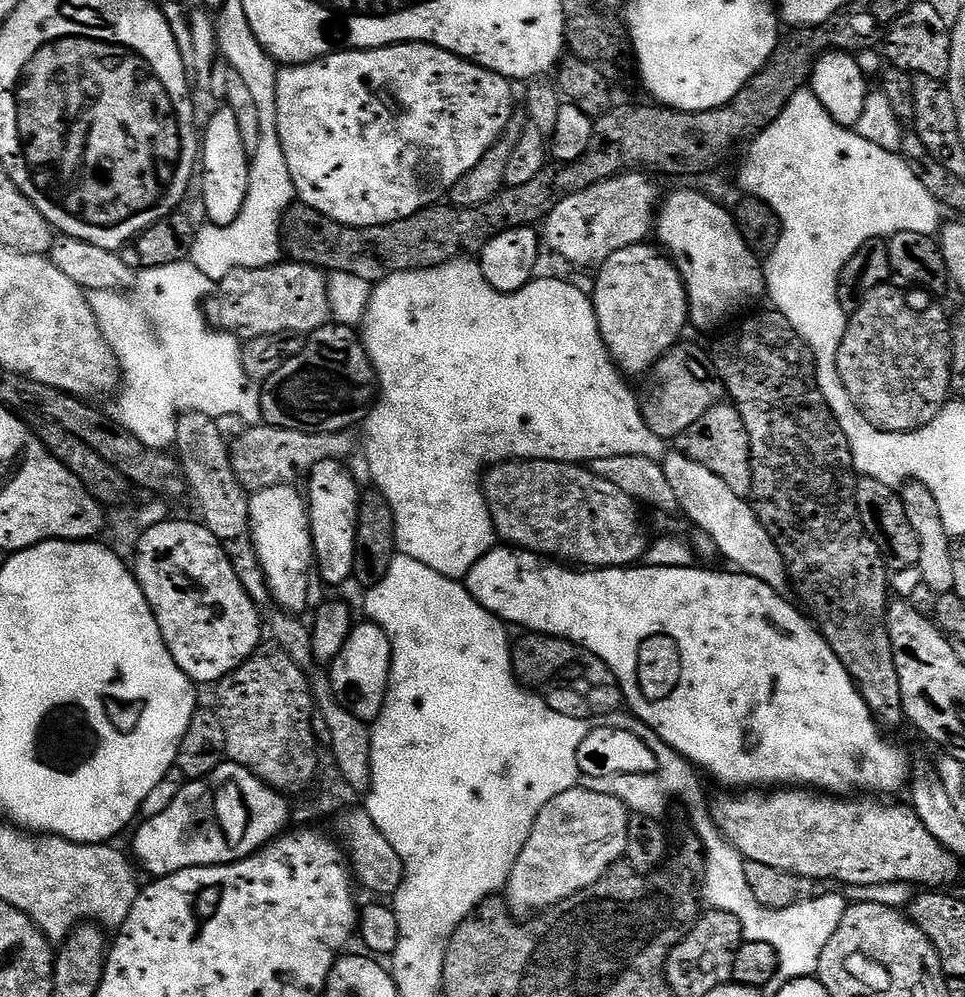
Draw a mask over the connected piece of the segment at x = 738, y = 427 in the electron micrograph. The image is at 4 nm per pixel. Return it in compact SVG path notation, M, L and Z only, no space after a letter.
M721 402L706 410L706 414L702 414L702 418L694 422L694 426L690 426L678 437L678 448L694 462L706 466L708 470L714 470L714 474L718 474L718 478L722 478L726 486L734 490L734 494L751 497L754 474L750 438L742 422L742 414L731 403Z

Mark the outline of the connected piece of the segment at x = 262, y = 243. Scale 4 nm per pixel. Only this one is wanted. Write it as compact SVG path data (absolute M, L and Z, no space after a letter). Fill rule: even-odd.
M258 104L255 105L254 111L260 115L260 141L257 142L256 152L254 148L254 155L250 160L246 202L234 222L204 222L196 229L190 263L193 268L202 270L202 274L206 274L206 278L213 282L222 281L231 272L243 268L265 268L281 263L282 221L285 212L297 199L294 178L290 174L282 138L278 134L276 105Z

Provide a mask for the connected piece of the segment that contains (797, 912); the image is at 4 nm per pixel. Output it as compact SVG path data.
M828 892L825 896L801 898L785 908L767 908L762 902L746 898L727 901L728 911L738 918L745 941L753 940L756 944L765 944L776 951L774 967L776 972L789 972L791 976L801 972L803 976L815 977L818 973L818 962L822 958L822 950L826 950L826 942L830 942L834 930L838 930L838 922L842 922L842 914L848 909L849 901L843 900L836 892Z

